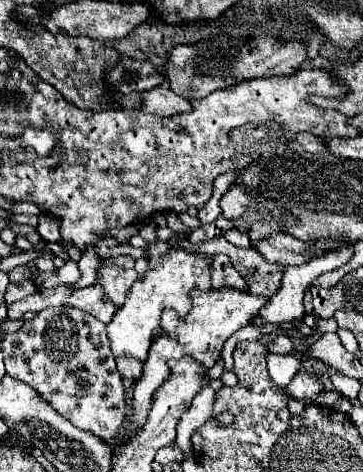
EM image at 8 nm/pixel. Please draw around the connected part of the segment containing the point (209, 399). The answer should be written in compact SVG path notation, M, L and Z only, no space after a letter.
M210 386L203 387L193 398L185 416L181 416L177 424L177 446L186 455L193 456L191 434L211 418L213 404L215 404L215 391Z

